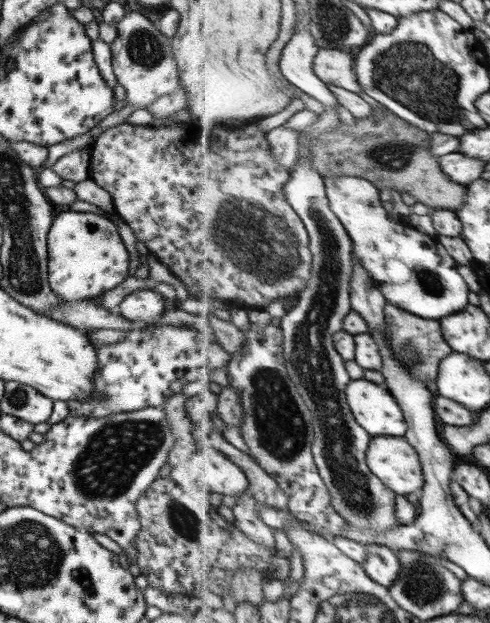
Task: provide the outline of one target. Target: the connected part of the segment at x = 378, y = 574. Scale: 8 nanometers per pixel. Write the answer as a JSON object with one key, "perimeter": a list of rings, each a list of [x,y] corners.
{"perimeter":[[[378,544],[366,545],[366,548],[368,548],[368,557],[364,563],[360,563],[362,569],[376,583],[384,587],[392,587],[392,583],[398,581],[399,573],[402,573],[402,562],[397,552],[388,546]]]}

